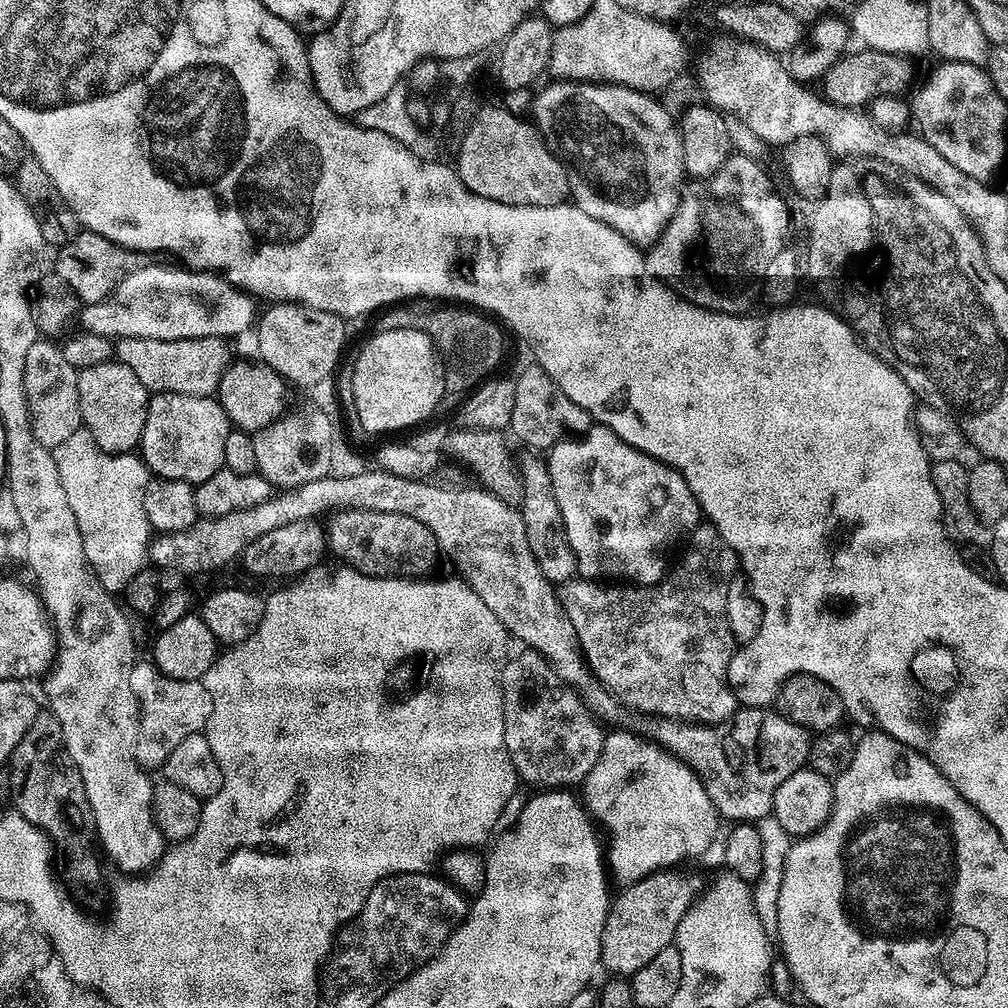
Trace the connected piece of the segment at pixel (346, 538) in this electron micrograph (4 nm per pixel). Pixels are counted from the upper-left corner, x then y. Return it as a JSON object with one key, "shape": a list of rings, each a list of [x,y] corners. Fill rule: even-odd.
{"shape":[[[346,508],[331,513],[332,521],[326,524],[326,548],[336,555],[341,565],[353,568],[367,576],[398,576],[401,578],[420,578],[438,557],[438,549],[434,534],[417,522],[414,518],[406,518],[406,514],[386,514],[378,510],[362,510]]]}

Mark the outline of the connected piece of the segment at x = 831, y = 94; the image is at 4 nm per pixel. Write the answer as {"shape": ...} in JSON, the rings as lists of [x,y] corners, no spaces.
{"shape":[[[865,47],[864,52],[849,51],[834,66],[830,66],[830,70],[826,70],[826,74],[822,78],[824,84],[823,99],[828,100],[831,104],[837,104],[843,108],[859,108],[871,105],[874,98],[882,98],[883,96],[899,96],[909,91],[908,83],[912,80],[912,64],[913,61],[906,56],[895,56],[889,52],[879,52],[873,48]]]}

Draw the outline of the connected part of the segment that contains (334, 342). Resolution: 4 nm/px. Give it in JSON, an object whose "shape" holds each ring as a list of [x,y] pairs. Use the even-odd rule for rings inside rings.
{"shape":[[[276,302],[265,308],[268,309],[259,313],[254,328],[256,344],[260,347],[259,359],[274,369],[281,381],[312,388],[337,371],[346,351],[341,317],[291,302]]]}

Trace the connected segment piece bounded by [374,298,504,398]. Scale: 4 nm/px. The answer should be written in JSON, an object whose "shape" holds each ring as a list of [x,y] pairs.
{"shape":[[[430,298],[424,308],[407,308],[404,302],[396,306],[400,312],[384,310],[379,313],[380,321],[374,326],[375,331],[409,328],[422,330],[422,334],[429,336],[442,365],[444,390],[449,397],[463,398],[469,395],[497,371],[495,368],[504,356],[504,336],[500,333],[501,325],[483,311],[468,306],[453,306],[435,298]]]}

